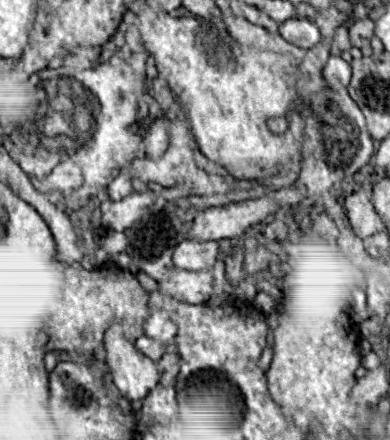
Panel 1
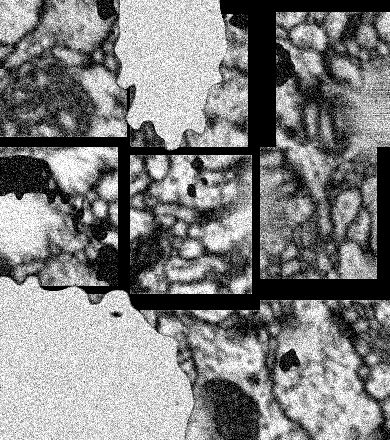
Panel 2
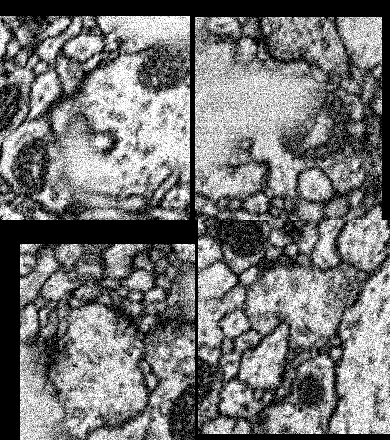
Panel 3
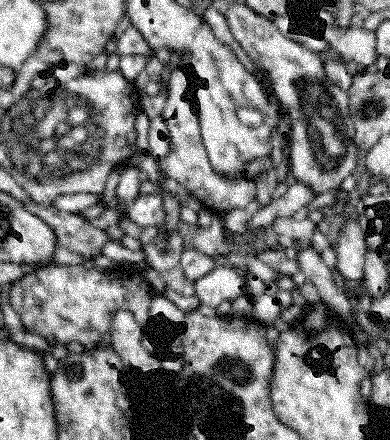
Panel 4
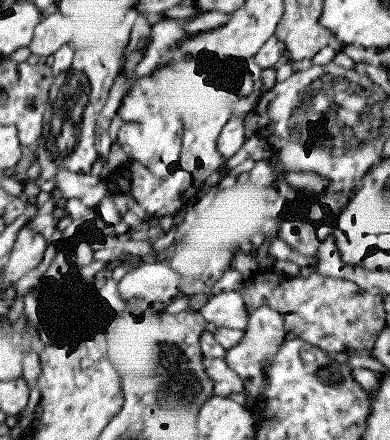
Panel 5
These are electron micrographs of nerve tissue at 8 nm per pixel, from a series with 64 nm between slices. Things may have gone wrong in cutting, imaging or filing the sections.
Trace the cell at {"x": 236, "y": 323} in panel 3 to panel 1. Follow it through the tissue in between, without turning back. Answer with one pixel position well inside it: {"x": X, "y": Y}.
{"x": 162, "y": 326}

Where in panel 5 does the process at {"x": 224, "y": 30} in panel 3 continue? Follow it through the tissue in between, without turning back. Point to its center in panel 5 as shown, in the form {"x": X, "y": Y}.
{"x": 226, "y": 0}

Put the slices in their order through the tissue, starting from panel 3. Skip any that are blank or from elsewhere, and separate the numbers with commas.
3, 1, 2, 4, 5

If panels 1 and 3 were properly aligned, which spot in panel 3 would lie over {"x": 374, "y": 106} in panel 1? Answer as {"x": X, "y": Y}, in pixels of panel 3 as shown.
{"x": 2, "y": 125}

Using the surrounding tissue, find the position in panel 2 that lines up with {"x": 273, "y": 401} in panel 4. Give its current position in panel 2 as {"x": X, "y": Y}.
{"x": 279, "y": 398}

